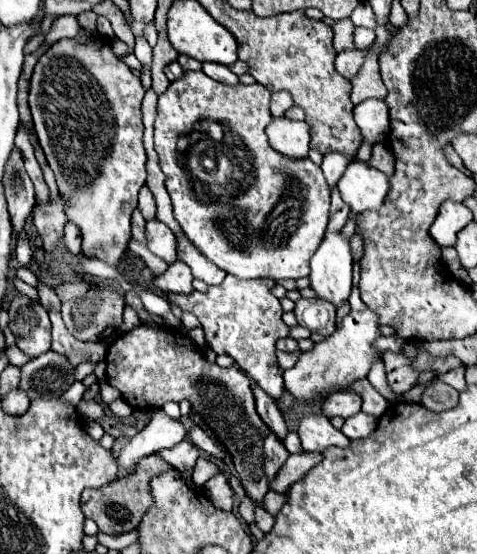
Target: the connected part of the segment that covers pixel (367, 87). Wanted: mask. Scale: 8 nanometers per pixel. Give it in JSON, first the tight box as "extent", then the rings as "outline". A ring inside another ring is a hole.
{"extent":[351,42,387,104],"outline":[[[373,42],[369,48],[365,48],[365,62],[359,70],[359,74],[355,76],[353,84],[353,94],[351,100],[353,104],[359,104],[367,98],[385,98],[387,96],[387,88],[379,76],[379,64],[377,64],[377,42]]]}

